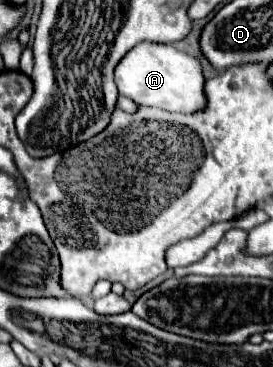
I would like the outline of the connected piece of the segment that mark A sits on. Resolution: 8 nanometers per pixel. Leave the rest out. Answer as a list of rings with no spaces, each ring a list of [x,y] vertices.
[[[139,42],[115,68],[115,84],[119,94],[131,98],[141,106],[155,106],[167,112],[195,112],[205,106],[203,98],[203,74],[199,60],[179,52],[173,44]]]

